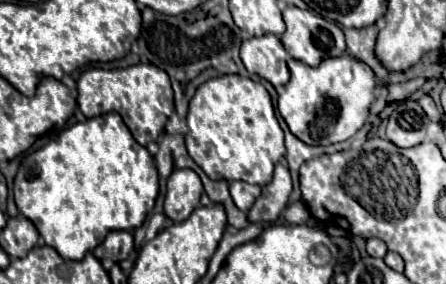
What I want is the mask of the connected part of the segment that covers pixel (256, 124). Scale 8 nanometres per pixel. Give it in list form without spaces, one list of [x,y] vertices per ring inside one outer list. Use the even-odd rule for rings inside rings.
[[[224,75],[198,87],[188,109],[186,147],[196,165],[210,179],[246,181],[268,185],[278,161],[284,159],[284,131],[274,115],[274,105],[262,83],[242,77]]]

